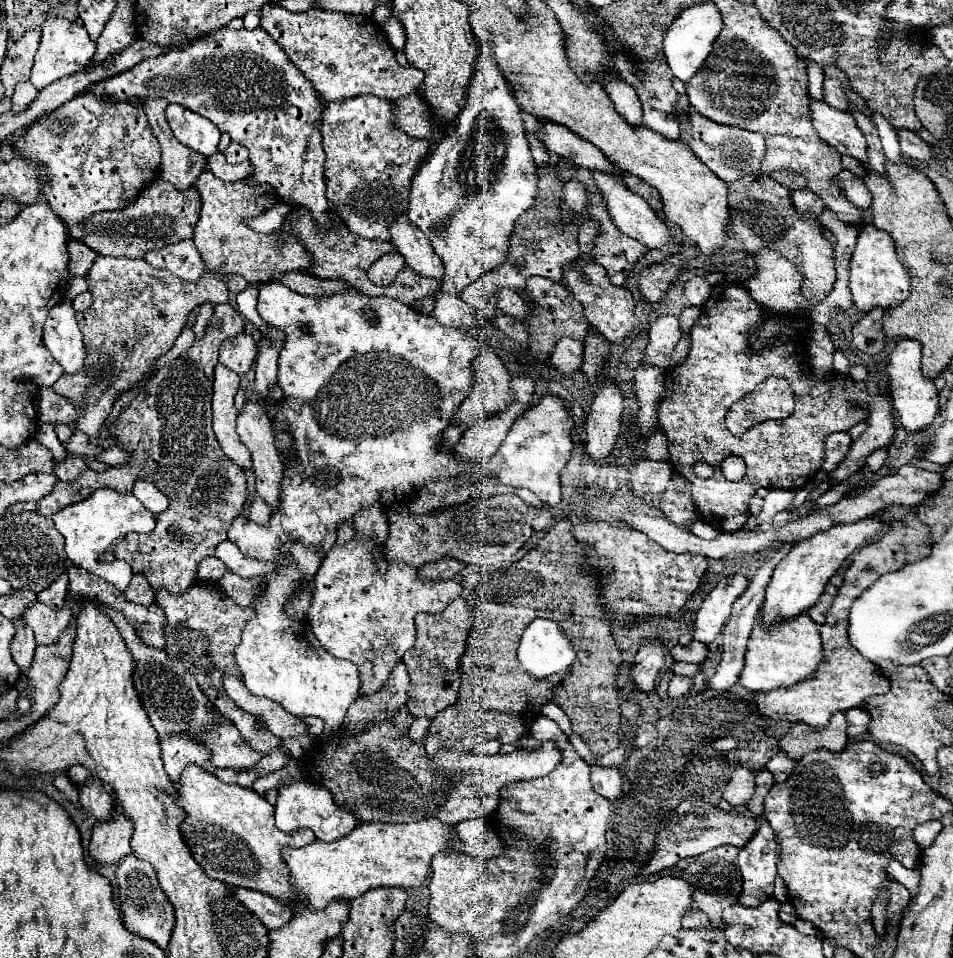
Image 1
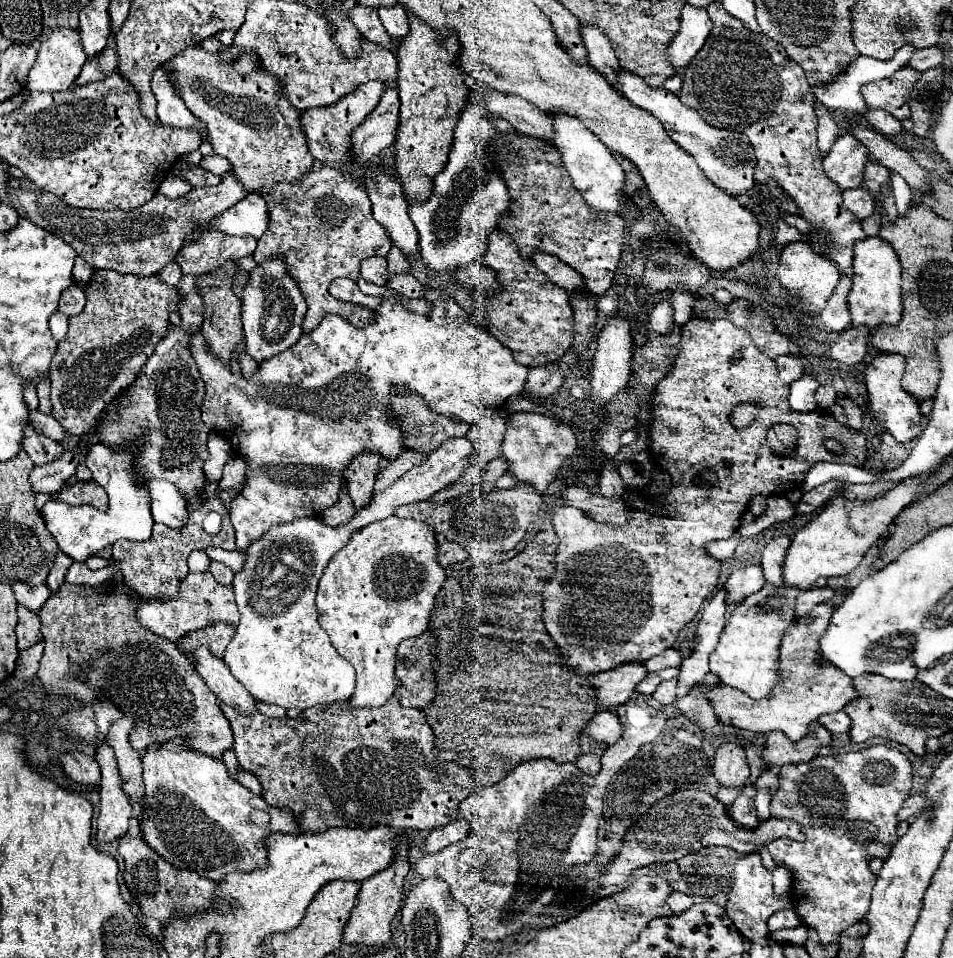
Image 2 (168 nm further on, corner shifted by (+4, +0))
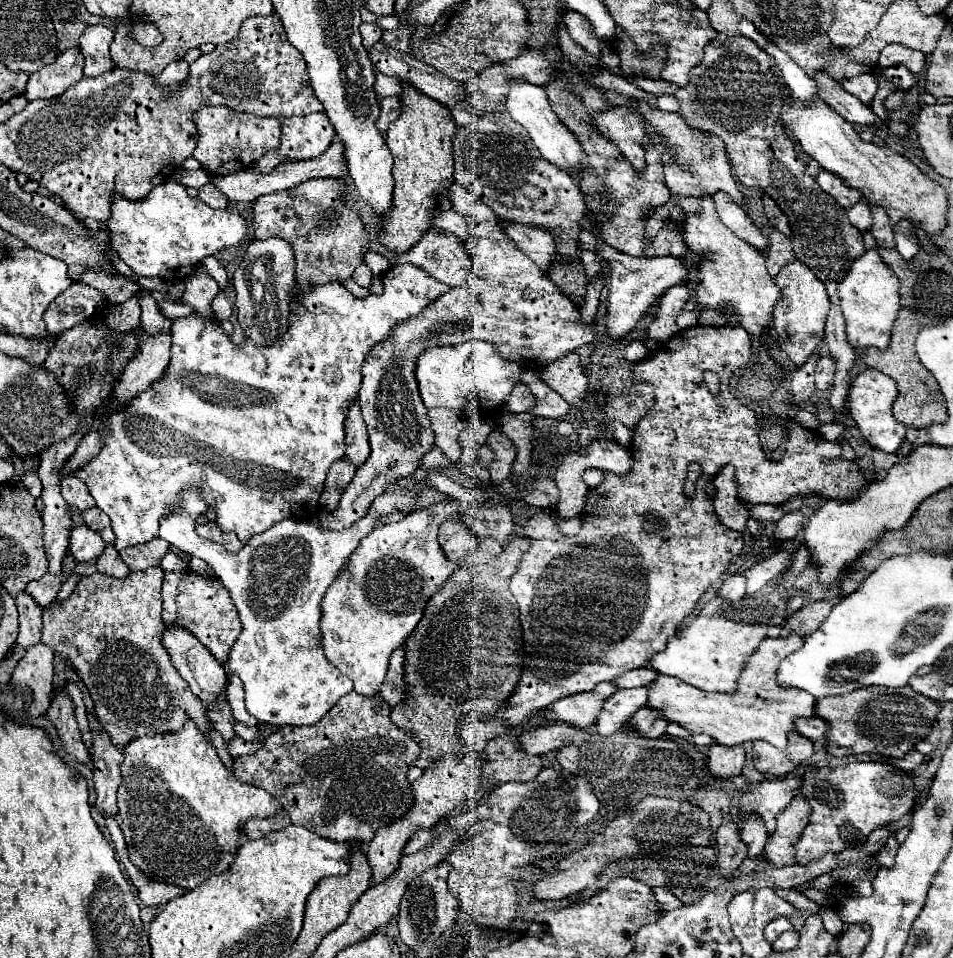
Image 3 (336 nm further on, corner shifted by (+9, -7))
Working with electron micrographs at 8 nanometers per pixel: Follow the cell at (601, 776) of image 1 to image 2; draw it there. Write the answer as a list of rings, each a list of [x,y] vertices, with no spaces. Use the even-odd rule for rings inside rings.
[[[582,754],[578,760],[576,760],[576,766],[584,772],[584,774],[588,774],[588,776],[594,776],[594,774],[598,774],[598,770],[600,770],[600,758],[596,756],[596,754]]]

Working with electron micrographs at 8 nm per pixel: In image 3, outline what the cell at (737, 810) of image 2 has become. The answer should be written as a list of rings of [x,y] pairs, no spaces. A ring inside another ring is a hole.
[[[733,823],[719,827],[715,847],[717,847],[715,865],[719,869],[719,875],[725,877],[725,879],[731,879],[733,873],[743,863],[743,859],[747,857],[747,847],[739,837],[739,827],[733,825]]]

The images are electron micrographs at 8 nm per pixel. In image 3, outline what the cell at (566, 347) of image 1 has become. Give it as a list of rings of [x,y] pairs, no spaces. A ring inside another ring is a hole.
[[[517,383],[511,395],[505,399],[507,413],[529,413],[535,407],[535,397],[532,393],[525,393],[527,387],[523,383]]]

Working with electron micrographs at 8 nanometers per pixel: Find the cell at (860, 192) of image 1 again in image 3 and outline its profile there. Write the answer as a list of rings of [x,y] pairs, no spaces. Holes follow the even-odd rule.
[[[859,201],[857,205],[853,205],[853,207],[847,209],[847,215],[849,215],[851,225],[853,225],[857,231],[865,233],[865,231],[871,229],[871,211],[869,211],[869,205],[867,205],[867,203]]]

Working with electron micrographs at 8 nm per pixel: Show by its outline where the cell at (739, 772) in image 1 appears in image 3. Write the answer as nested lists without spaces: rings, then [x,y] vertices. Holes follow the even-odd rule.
[[[713,741],[707,749],[705,765],[707,765],[707,771],[711,771],[713,775],[717,775],[721,779],[731,779],[731,777],[739,775],[745,765],[745,749],[743,749],[743,745],[725,747],[725,745],[719,745]]]

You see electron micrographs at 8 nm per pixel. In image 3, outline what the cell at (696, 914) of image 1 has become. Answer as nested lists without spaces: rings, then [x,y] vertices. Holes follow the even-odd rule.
[[[655,887],[655,889],[653,889],[653,895],[655,895],[655,899],[659,901],[659,905],[661,905],[665,911],[671,911],[671,909],[677,909],[677,907],[683,905],[683,903],[681,903],[671,891],[667,891],[667,889]]]

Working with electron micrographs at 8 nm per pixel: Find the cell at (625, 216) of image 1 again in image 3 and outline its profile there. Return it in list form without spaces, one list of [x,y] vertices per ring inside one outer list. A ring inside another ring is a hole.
[[[513,77],[509,81],[509,93],[507,93],[507,99],[505,99],[505,107],[507,107],[507,113],[513,117],[513,121],[517,121],[519,125],[523,125],[529,131],[529,137],[533,139],[535,147],[541,151],[541,155],[547,161],[551,161],[553,165],[557,165],[557,167],[561,167],[569,173],[573,173],[573,169],[583,165],[587,155],[583,153],[575,135],[569,133],[569,129],[559,121],[559,117],[551,109],[547,93],[545,93],[543,87],[533,85],[533,83],[529,83],[521,77]]]

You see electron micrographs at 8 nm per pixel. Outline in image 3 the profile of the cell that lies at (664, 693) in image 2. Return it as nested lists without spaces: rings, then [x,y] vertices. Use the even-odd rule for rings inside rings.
[[[641,707],[631,717],[631,729],[647,739],[659,739],[665,733],[665,727],[667,727],[667,723],[659,717],[659,713],[649,707]]]

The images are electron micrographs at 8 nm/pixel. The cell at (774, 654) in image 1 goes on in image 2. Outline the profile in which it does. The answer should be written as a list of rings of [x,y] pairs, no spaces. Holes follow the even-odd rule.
[[[764,586],[744,598],[732,612],[726,628],[720,634],[716,650],[710,654],[710,672],[720,676],[726,686],[738,688],[752,698],[764,698],[778,684],[778,650],[786,628],[794,626],[796,616],[788,604],[794,604],[796,590],[786,586]]]

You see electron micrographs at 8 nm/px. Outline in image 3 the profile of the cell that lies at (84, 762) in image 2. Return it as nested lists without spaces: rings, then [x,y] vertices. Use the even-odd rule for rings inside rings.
[[[61,687],[55,689],[55,699],[47,711],[47,717],[57,727],[61,741],[63,741],[63,749],[69,755],[77,757],[79,761],[87,763],[89,753],[87,753],[87,747],[85,747],[83,737],[81,737],[81,729],[79,729],[77,719],[75,719],[75,705],[65,689],[61,689]]]

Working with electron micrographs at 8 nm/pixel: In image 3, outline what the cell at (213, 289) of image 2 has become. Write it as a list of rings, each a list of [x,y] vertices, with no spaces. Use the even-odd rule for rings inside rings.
[[[195,271],[185,279],[185,295],[181,297],[181,301],[189,303],[197,313],[213,317],[211,301],[217,293],[219,293],[217,281],[207,273]]]

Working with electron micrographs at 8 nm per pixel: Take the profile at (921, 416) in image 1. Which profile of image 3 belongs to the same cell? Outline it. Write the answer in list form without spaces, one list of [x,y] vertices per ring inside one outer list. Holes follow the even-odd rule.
[[[873,369],[863,371],[851,383],[851,389],[849,389],[849,395],[847,395],[847,411],[853,417],[853,421],[857,423],[861,435],[865,437],[865,441],[871,447],[881,449],[885,453],[895,453],[901,447],[901,443],[905,441],[905,433],[907,433],[907,427],[897,423],[895,417],[893,417],[891,409],[893,409],[895,399],[897,399],[895,381],[891,377],[885,377],[879,371],[873,371]]]

